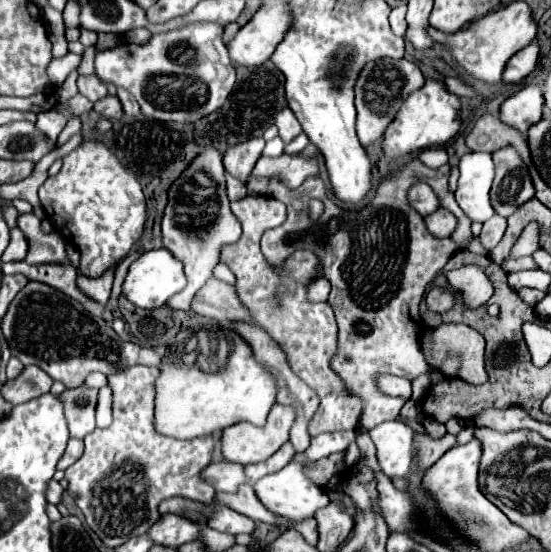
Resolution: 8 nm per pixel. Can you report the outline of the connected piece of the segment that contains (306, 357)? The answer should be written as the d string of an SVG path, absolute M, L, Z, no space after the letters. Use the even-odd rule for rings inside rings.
M245 196L231 202L231 210L241 222L243 234L235 244L221 248L221 262L225 262L237 278L237 298L245 308L249 308L249 314L253 316L251 322L269 332L269 336L273 336L273 340L285 348L293 372L297 372L297 376L317 392L319 408L309 420L309 434L317 436L321 432L355 430L361 414L361 400L349 396L345 384L329 368L329 362L337 350L337 324L333 308L327 302L313 304L307 298L309 284L321 274L321 262L313 252L297 250L285 260L285 266L279 272L261 254L261 234L267 228L277 227L286 220L286 206L281 200L271 196Z

